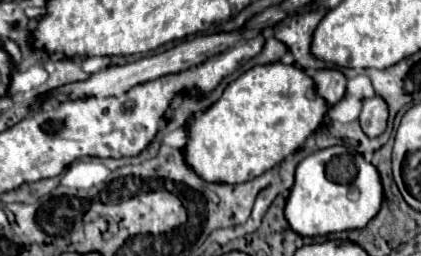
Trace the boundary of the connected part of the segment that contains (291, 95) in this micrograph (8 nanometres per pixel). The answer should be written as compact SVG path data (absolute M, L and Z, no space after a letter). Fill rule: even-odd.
M283 63L253 67L229 83L221 99L215 101L209 109L189 117L185 125L187 143L183 147L183 159L187 159L187 165L207 183L245 183L277 167L285 157L297 151L303 141L321 125L327 109L329 107L325 99L317 93L313 81L305 75L303 69Z

